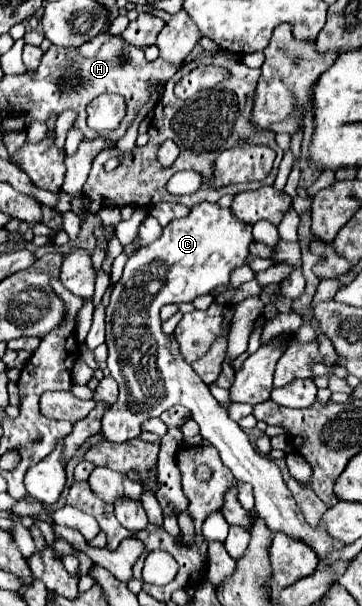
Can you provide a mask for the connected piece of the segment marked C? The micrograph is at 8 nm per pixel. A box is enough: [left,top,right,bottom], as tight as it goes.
[103,203,335,559]

